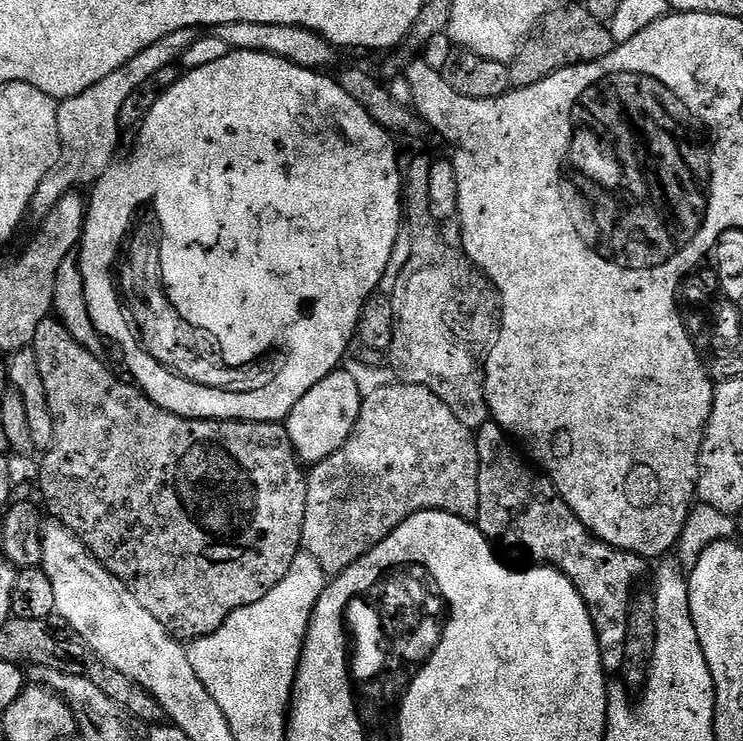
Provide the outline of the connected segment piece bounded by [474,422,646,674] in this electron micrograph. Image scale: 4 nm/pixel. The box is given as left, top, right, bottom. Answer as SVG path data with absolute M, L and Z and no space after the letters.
M487 422L477 428L474 435L480 467L476 527L501 553L521 556L528 560L524 562L536 566L557 568L576 587L582 602L588 607L605 673L619 673L624 667L628 605L634 599L632 587L646 567L644 557L611 548L593 536L573 514L570 506L566 506L543 471L528 468L529 461L512 449L514 444L508 433L495 422Z

